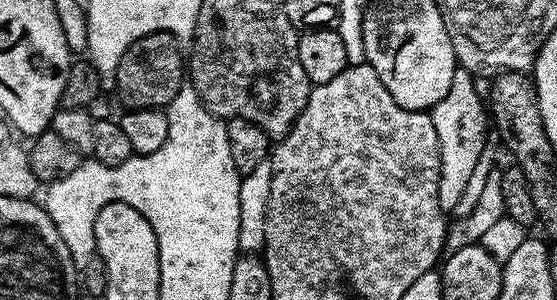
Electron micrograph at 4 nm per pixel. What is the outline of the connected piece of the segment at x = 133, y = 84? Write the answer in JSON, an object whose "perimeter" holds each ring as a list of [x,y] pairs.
{"perimeter":[[[153,32],[141,36],[136,42],[129,44],[121,53],[118,64],[118,96],[122,99],[122,108],[161,108],[165,109],[184,88],[184,52],[178,41],[170,32]]]}

